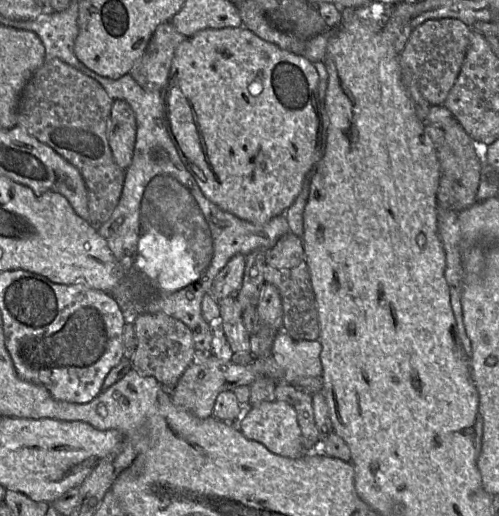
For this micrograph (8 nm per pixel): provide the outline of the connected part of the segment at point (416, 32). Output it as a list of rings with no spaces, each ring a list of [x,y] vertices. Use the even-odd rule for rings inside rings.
[[[455,18],[428,19],[413,28],[400,53],[401,65],[408,67],[418,84],[422,96],[430,105],[443,105],[454,85],[469,46],[472,27]]]

